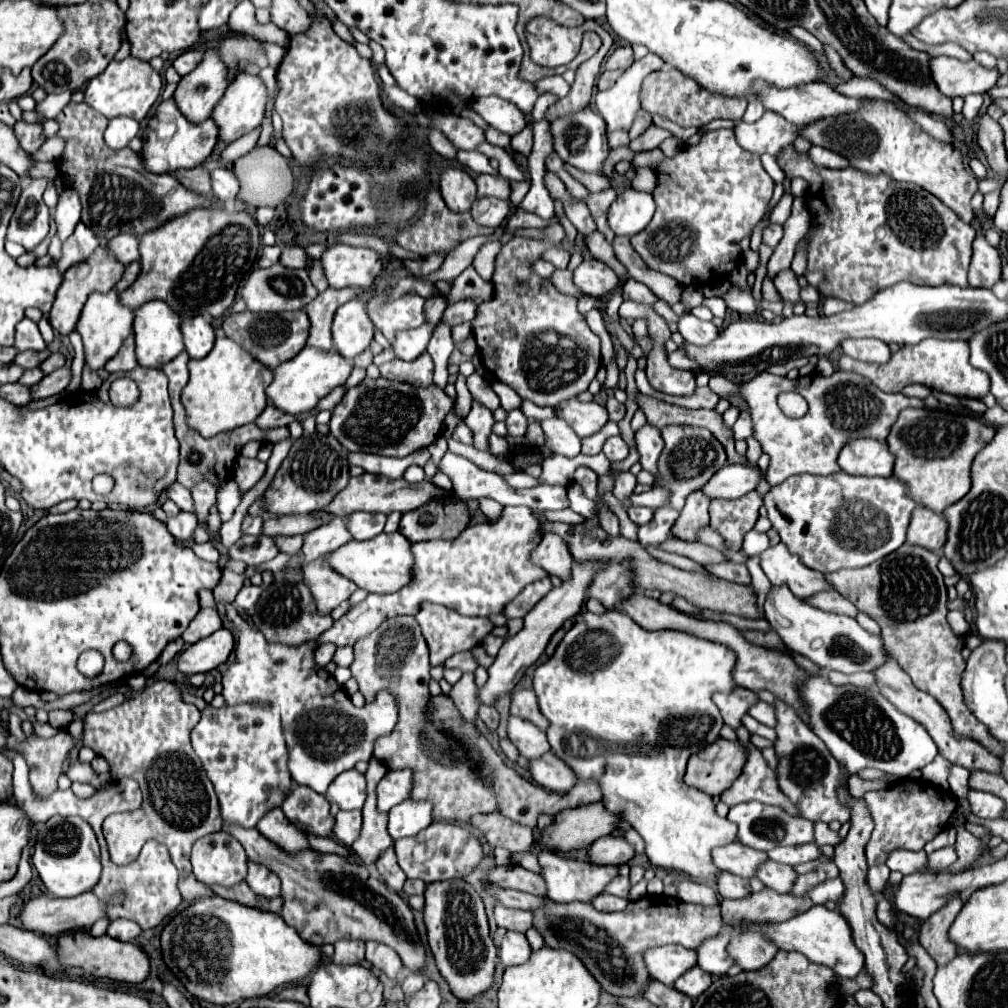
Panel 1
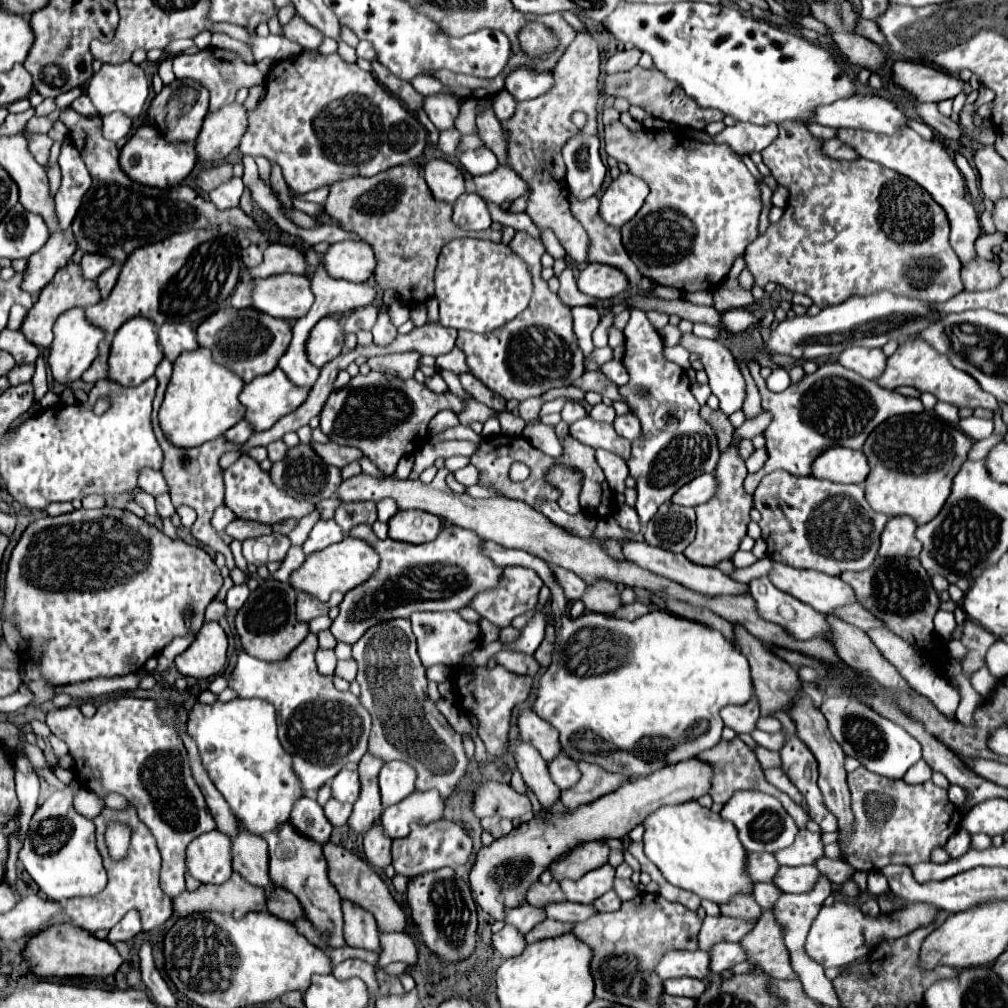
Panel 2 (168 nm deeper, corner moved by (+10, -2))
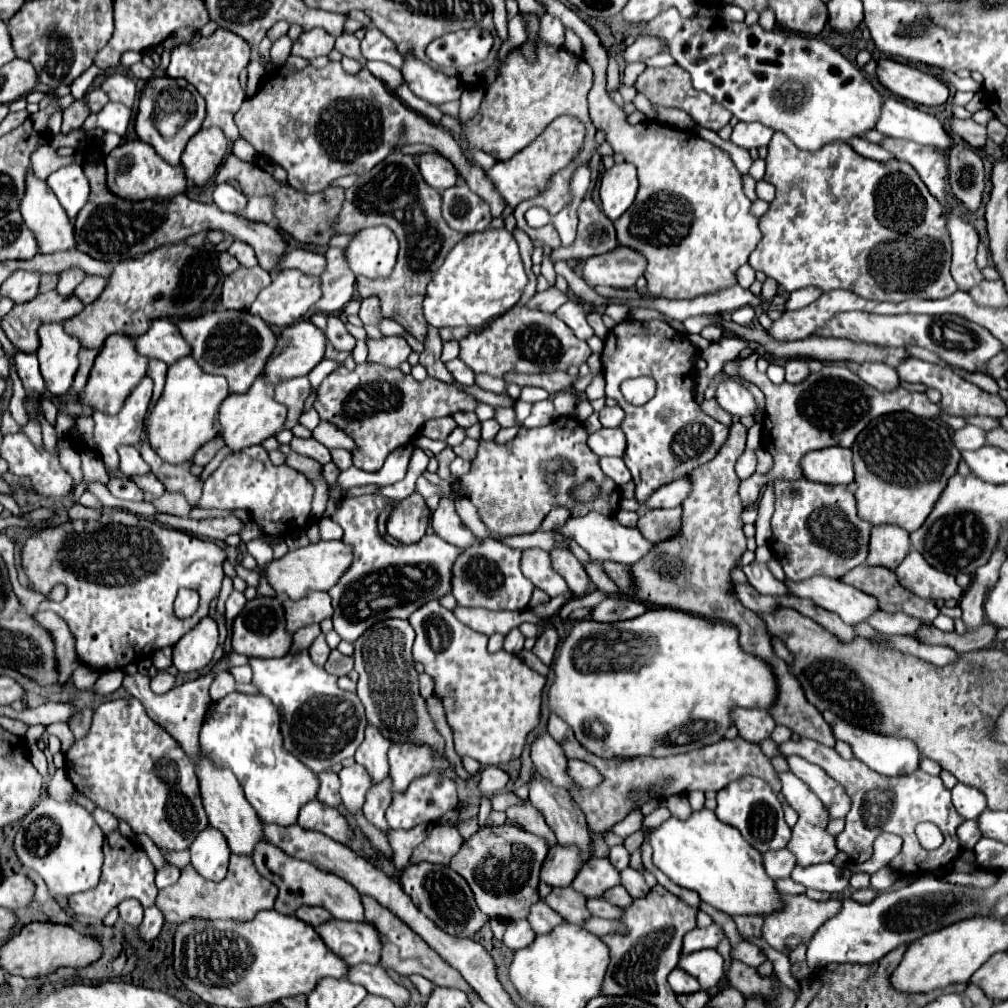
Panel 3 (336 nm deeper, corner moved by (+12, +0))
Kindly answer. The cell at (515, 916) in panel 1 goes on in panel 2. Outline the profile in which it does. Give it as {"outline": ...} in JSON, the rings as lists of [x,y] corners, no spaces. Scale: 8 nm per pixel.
{"outline":[[[522,905],[522,907],[514,907],[506,911],[506,923],[512,923],[514,927],[518,927],[522,933],[528,933],[530,929],[534,929],[538,923],[542,923],[546,919],[544,909],[532,907],[532,905]]]}

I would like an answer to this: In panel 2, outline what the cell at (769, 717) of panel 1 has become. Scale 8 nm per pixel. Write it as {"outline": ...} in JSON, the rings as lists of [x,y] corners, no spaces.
{"outline":[[[760,717],[758,729],[768,731],[768,733],[780,733],[782,731],[782,723],[778,719],[774,719],[774,717]]]}

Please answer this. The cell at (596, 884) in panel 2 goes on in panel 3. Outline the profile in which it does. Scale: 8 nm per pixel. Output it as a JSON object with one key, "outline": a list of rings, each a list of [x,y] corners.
{"outline":[[[592,857],[572,881],[572,887],[586,899],[602,897],[602,893],[620,883],[620,873],[612,867],[608,857]]]}

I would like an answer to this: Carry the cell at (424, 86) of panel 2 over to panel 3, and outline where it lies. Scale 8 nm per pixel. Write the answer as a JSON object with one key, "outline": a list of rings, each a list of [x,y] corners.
{"outline":[[[376,27],[372,29],[366,29],[366,35],[364,39],[360,41],[362,43],[362,55],[364,59],[372,61],[386,61],[390,63],[392,67],[396,69],[402,69],[402,57],[394,45],[394,41],[390,41],[382,31],[378,31]]]}

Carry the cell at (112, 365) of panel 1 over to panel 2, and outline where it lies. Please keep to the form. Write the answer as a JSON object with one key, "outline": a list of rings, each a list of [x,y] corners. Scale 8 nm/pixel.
{"outline":[[[110,337],[104,339],[104,343],[100,343],[100,355],[94,359],[92,367],[88,371],[84,371],[82,375],[82,381],[86,383],[96,383],[100,379],[106,377],[106,359],[108,359],[108,353],[110,353]]]}

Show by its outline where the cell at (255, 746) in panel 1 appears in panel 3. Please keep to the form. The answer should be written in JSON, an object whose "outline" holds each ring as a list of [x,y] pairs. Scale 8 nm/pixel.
{"outline":[[[230,693],[212,703],[204,717],[200,747],[214,765],[230,769],[236,775],[248,803],[266,825],[286,827],[296,823],[300,807],[316,797],[318,777],[294,755],[284,751],[278,709],[266,697]]]}

